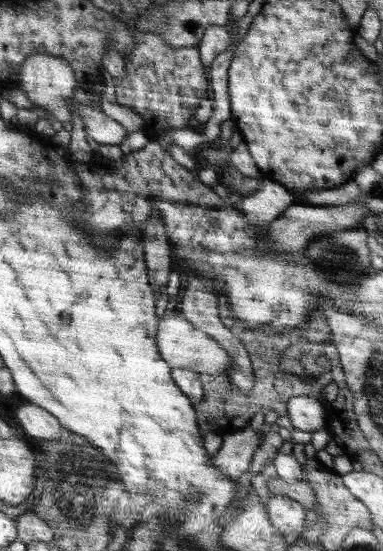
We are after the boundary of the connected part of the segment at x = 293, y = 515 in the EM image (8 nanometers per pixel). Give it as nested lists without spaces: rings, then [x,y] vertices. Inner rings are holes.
[[[280,494],[271,495],[268,500],[267,513],[270,515],[271,524],[281,534],[303,531],[306,523],[306,508],[288,496]]]

